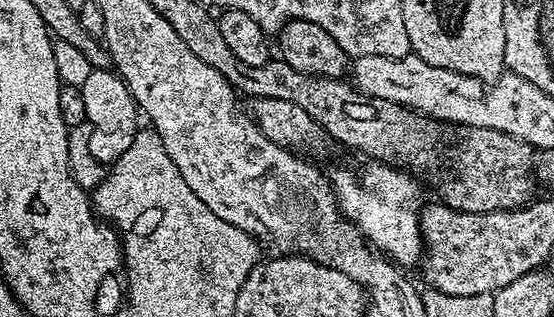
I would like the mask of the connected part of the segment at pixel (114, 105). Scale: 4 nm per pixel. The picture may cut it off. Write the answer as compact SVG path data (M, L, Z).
M113 68L92 69L81 87L86 112L85 124L90 127L88 147L92 155L103 163L113 163L132 147L132 139L136 139L140 128L140 110L134 101L125 81L118 76Z

